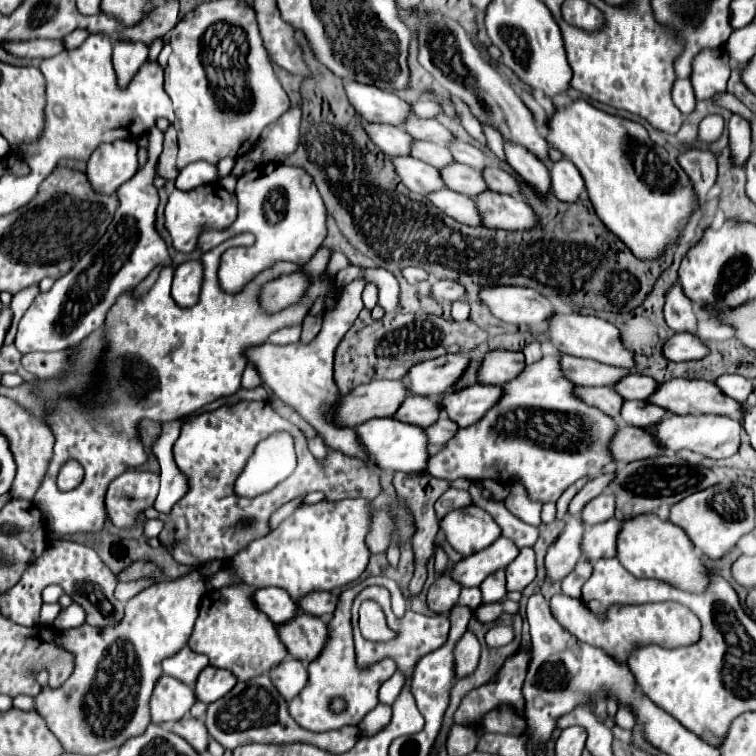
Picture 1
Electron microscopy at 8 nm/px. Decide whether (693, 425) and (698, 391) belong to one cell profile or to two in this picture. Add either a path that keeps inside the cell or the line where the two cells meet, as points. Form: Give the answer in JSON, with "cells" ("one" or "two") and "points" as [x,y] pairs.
{"cells":"two","points":[[667,413],[677,414],[680,416],[687,416],[688,414],[715,414],[733,417],[741,421]]}

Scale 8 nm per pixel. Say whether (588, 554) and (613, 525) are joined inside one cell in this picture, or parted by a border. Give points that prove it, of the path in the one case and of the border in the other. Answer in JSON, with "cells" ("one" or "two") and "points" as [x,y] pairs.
{"cells":"one","points":[[592,552]]}

